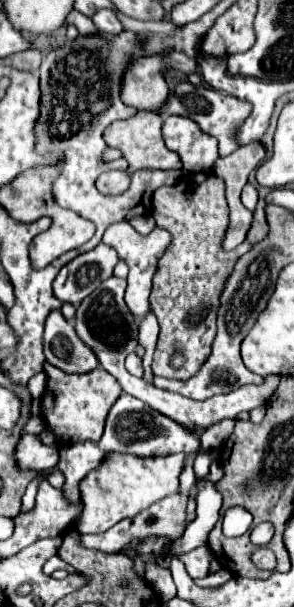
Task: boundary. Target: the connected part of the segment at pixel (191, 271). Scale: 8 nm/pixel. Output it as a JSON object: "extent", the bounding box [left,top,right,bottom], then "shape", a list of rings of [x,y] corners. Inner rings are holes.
{"extent":[150,170,268,380],"shape":[[[210,170],[186,174],[184,178],[180,178],[180,184],[164,186],[156,190],[156,194],[152,196],[152,216],[156,220],[156,226],[168,230],[172,236],[168,250],[158,260],[158,268],[154,274],[154,288],[150,294],[152,310],[160,322],[160,336],[152,362],[154,376],[188,380],[208,360],[216,336],[216,312],[224,280],[232,272],[236,258],[246,254],[256,242],[260,242],[268,234],[268,222],[264,216],[266,206],[264,198],[266,192],[260,194],[252,218],[252,228],[248,230],[246,240],[238,248],[224,252],[222,238],[228,226],[228,206],[224,198],[224,186],[220,178],[216,178]],[[174,348],[180,348],[186,356],[186,364],[180,370],[174,370],[168,364],[168,358],[174,352]]]}

